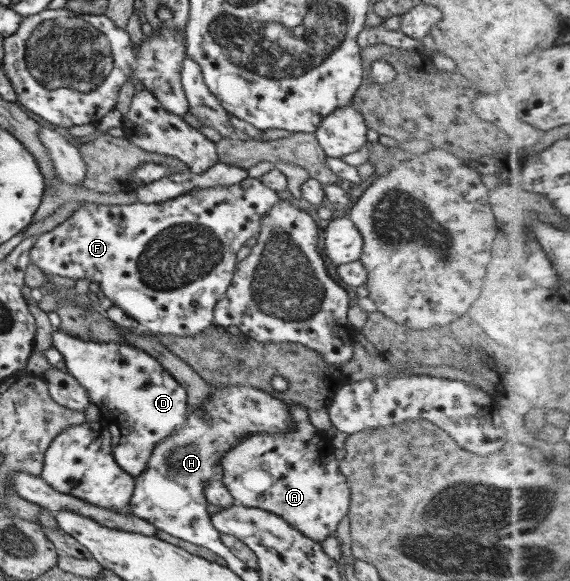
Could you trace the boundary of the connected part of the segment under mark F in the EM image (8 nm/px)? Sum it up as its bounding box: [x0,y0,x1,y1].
[30,177,281,336]

